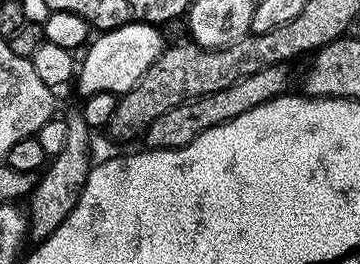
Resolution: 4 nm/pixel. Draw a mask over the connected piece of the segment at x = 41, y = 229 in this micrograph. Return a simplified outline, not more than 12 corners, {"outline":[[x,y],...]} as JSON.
{"outline":[[81,111],[35,183],[28,232],[41,242],[72,214],[92,167]]}

